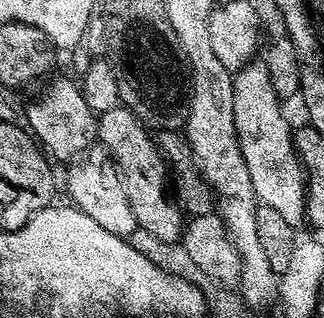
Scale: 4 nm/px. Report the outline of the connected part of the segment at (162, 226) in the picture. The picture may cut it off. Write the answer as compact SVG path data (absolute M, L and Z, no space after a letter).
M122 106L110 108L97 120L97 140L104 145L116 147L119 173L126 184L127 196L131 200L138 227L149 230L149 234L154 234L163 242L176 242L182 237L185 216L180 205L168 193L165 176L168 163L156 138L154 140L150 135L154 136L147 125L142 124L128 108Z

